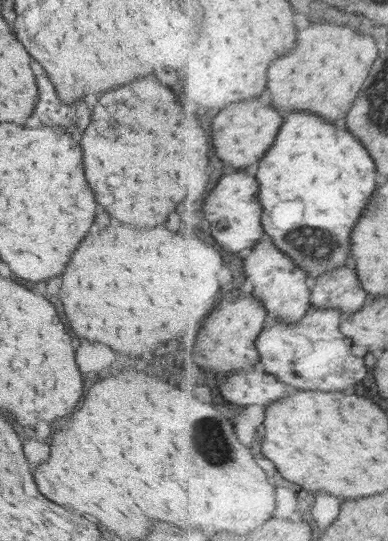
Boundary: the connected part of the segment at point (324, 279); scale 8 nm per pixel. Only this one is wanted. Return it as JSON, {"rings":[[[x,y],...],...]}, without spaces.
{"rings":[[[349,266],[322,274],[313,279],[312,285],[317,308],[339,308],[344,315],[360,312],[371,299],[358,271]]]}

